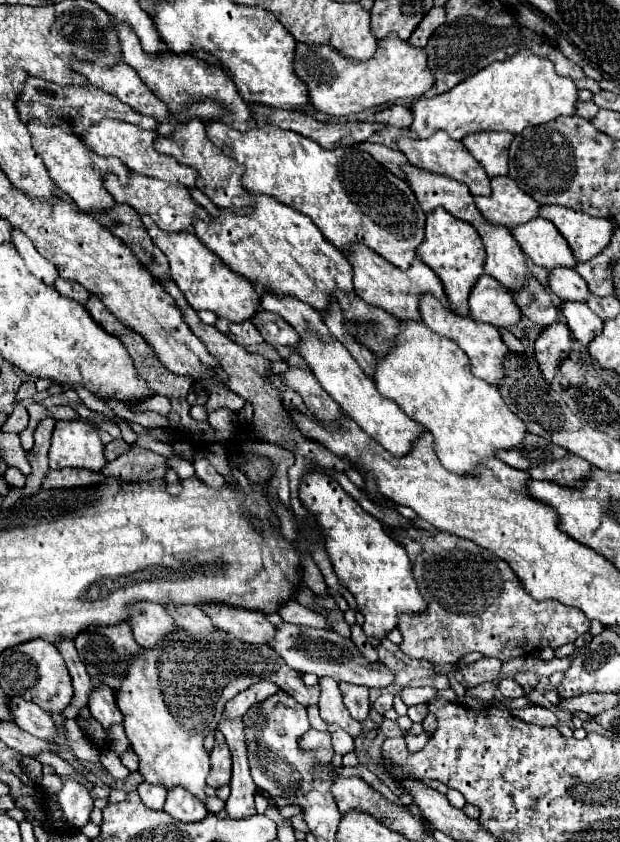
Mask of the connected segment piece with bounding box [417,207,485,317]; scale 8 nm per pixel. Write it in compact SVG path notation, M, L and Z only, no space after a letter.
M439 207L439 209L427 213L425 239L417 247L417 257L425 265L429 265L435 271L435 275L441 279L445 295L447 295L447 301L449 301L449 307L457 315L467 317L469 315L467 297L469 297L471 287L475 285L475 281L483 273L483 259L485 259L483 243L481 243L477 231L469 223L449 215L443 207Z

